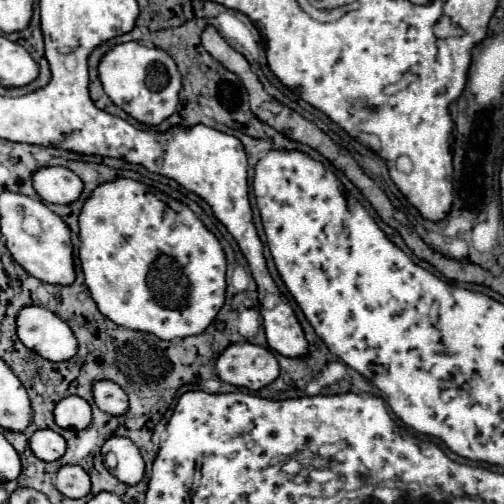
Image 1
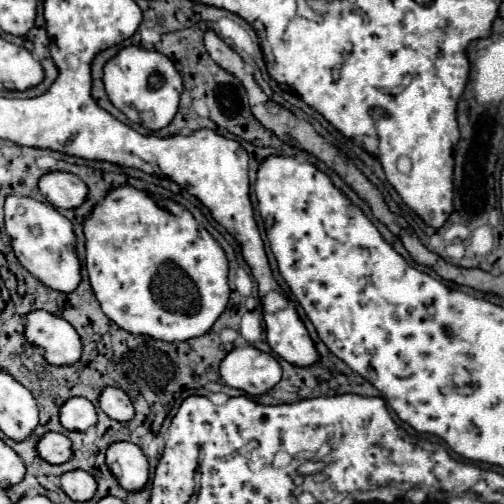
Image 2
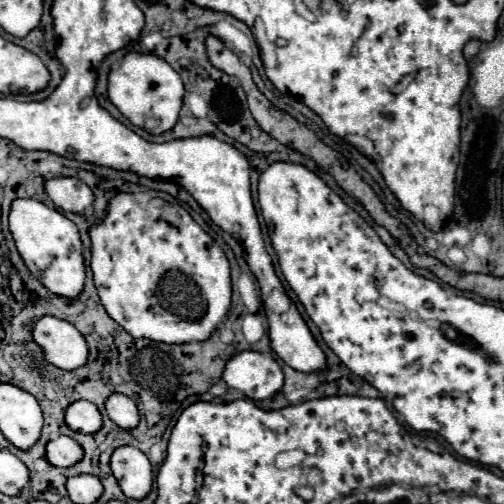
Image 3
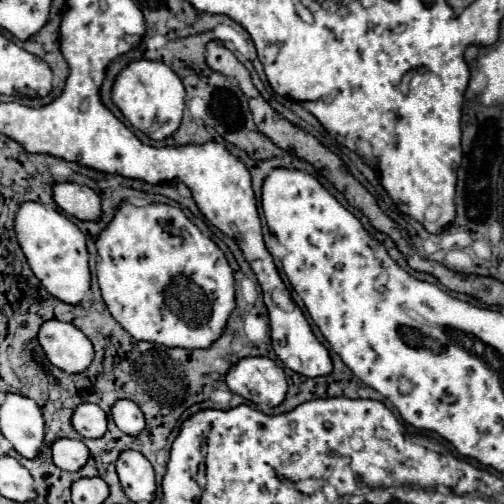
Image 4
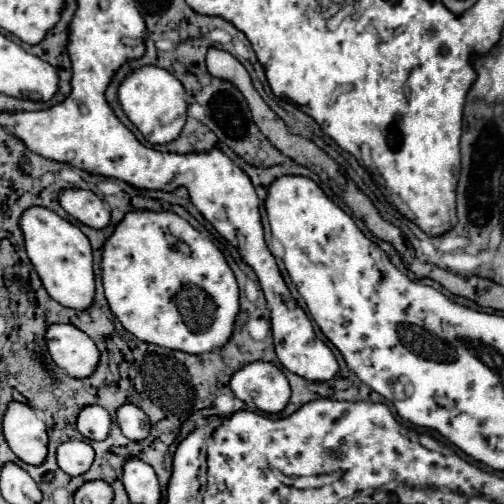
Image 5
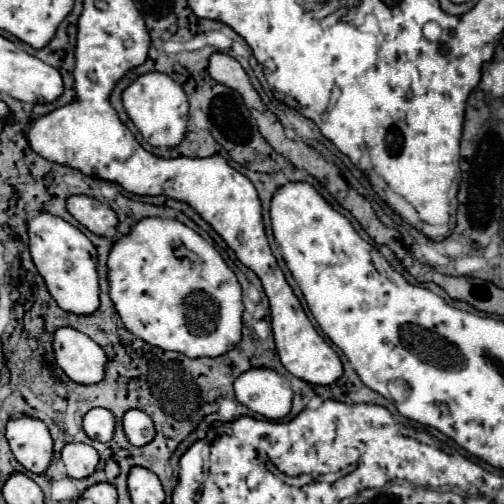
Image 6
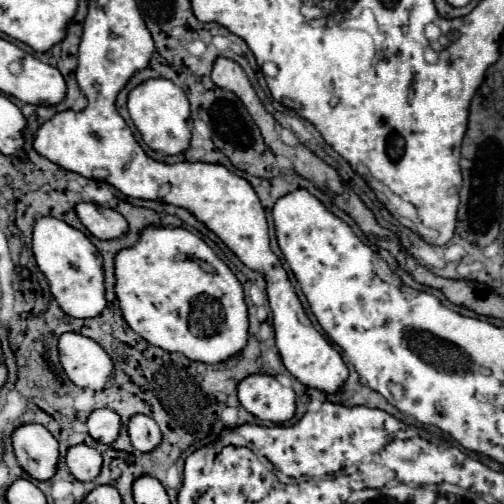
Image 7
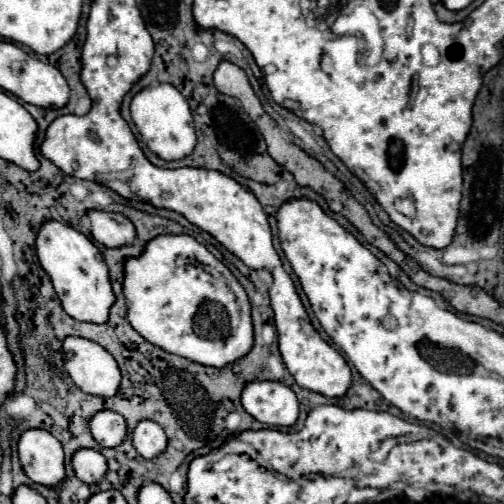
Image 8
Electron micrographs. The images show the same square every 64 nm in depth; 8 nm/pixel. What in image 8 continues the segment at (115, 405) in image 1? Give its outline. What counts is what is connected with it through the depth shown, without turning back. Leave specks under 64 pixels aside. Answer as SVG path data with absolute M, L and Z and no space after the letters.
M142 420L132 434L132 442L134 448L138 450L138 454L146 460L156 458L158 454L162 454L168 446L168 436L166 432L152 420Z

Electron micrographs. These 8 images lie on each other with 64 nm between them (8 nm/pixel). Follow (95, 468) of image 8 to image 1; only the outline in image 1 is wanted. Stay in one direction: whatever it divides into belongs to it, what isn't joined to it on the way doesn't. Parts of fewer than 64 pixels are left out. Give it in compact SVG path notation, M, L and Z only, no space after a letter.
M38 430L30 438L30 448L40 460L54 462L54 460L64 456L66 440L60 434L52 432L52 430Z

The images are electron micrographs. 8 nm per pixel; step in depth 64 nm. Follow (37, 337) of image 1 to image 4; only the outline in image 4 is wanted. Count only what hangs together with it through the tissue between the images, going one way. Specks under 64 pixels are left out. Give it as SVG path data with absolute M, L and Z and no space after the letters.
M48 320L42 324L38 340L48 360L68 374L84 372L94 360L94 346L74 324Z

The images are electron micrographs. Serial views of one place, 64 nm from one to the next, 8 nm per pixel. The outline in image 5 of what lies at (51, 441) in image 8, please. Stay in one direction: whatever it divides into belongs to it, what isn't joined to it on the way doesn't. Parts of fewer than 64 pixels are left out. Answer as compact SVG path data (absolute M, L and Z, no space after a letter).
M12 402L4 414L4 436L10 450L26 464L40 466L48 454L48 434L42 418L28 404Z

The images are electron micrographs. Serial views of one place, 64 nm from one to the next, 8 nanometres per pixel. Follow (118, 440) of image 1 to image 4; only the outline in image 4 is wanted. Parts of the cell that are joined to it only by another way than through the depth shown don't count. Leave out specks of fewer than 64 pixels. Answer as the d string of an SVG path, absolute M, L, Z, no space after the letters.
M122 452L116 464L116 472L126 496L132 502L152 502L156 498L156 476L152 464L140 456L140 452Z

